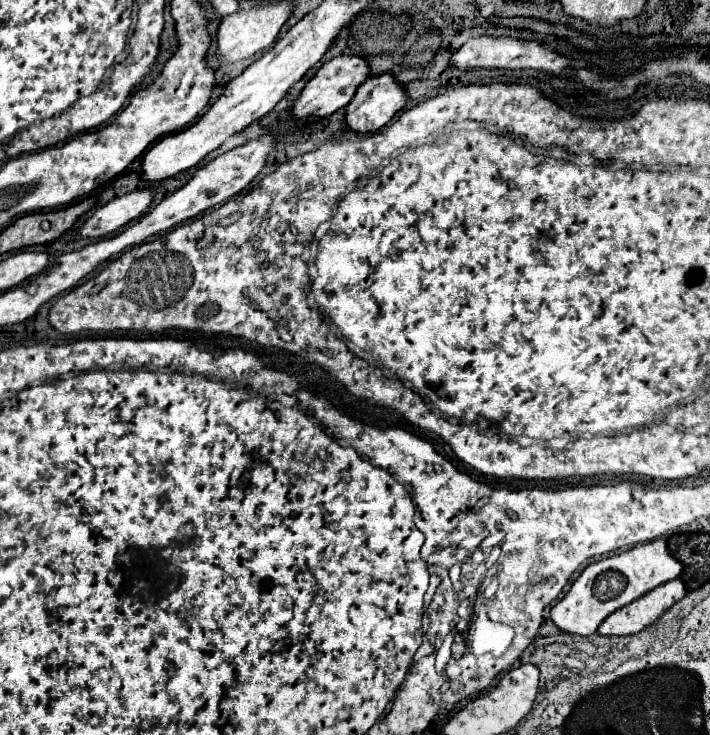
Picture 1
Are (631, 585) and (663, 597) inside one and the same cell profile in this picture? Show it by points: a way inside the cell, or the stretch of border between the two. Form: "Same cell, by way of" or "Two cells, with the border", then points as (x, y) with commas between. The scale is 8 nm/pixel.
Two cells, with the border (608, 617), (614, 612), (619, 611), (620, 608), (627, 607), (634, 600), (647, 595), (648, 592), (655, 591), (662, 584), (680, 577)

